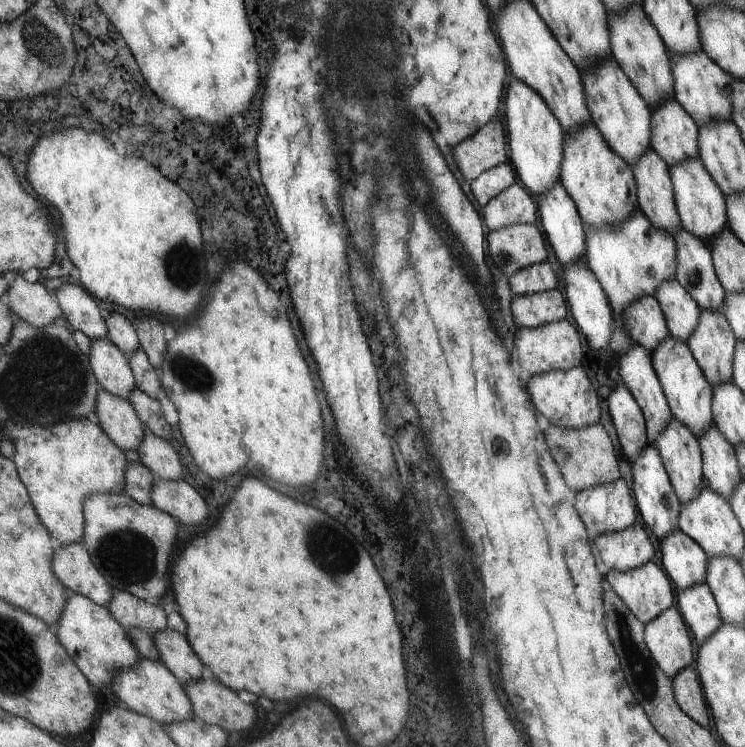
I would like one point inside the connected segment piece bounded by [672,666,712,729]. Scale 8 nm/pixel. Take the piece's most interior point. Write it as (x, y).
(688, 689)

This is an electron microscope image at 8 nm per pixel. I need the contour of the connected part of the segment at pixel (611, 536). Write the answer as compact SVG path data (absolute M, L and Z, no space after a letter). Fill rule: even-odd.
M639 521L622 530L596 536L594 546L598 546L604 564L612 570L637 569L654 556L650 536Z

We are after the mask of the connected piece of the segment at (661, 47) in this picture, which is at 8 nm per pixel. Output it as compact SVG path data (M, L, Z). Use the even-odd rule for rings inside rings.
M642 4L607 14L610 22L611 48L616 62L629 75L642 98L649 103L649 108L656 110L665 101L676 98L674 70L671 66L670 52L660 31L641 6Z

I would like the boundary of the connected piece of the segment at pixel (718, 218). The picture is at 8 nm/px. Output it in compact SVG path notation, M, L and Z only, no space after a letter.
M700 156L689 159L677 167L670 167L670 172L682 226L710 246L710 241L718 236L729 222L726 196L721 191L721 187L717 186L713 175L706 170Z

